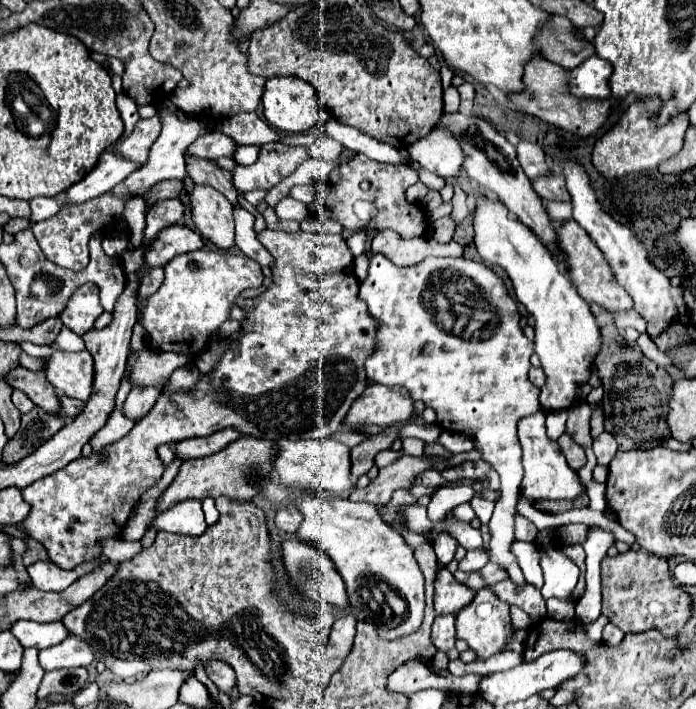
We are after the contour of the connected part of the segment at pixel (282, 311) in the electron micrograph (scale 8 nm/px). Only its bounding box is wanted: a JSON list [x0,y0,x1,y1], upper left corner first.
[18,229,378,569]

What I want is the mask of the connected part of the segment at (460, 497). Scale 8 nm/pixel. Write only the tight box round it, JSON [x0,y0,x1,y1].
[428,485,474,523]

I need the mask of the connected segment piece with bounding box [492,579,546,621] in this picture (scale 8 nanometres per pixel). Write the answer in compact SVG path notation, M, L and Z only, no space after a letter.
M508 579L508 581L496 583L492 589L502 601L508 601L510 605L524 609L532 617L532 621L542 621L546 617L546 601L540 595L538 587L534 587L530 583L520 587Z

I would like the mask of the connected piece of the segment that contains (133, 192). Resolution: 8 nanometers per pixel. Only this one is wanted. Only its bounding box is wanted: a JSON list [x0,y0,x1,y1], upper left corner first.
[110,111,210,199]

